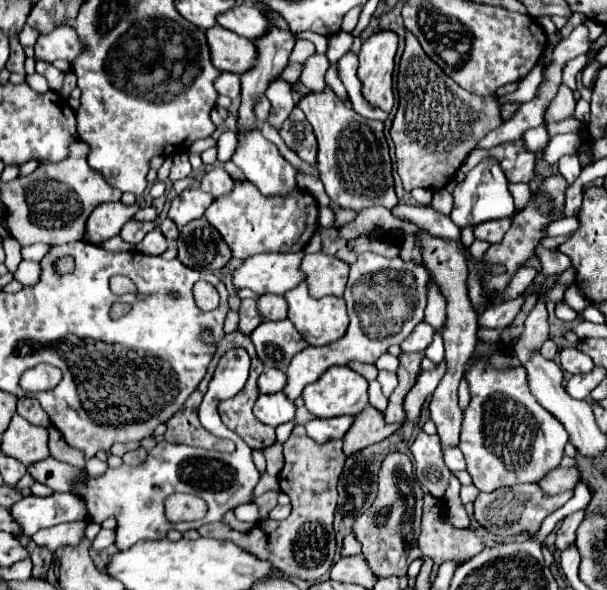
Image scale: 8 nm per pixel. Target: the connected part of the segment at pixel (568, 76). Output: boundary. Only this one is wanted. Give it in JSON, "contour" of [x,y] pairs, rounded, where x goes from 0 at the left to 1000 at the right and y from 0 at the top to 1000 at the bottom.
{"contour":[[[956,93],[947,100],[942,100],[931,110],[931,120],[928,120],[928,141],[941,151],[941,154],[951,154],[949,127],[967,108],[967,93]]]}

